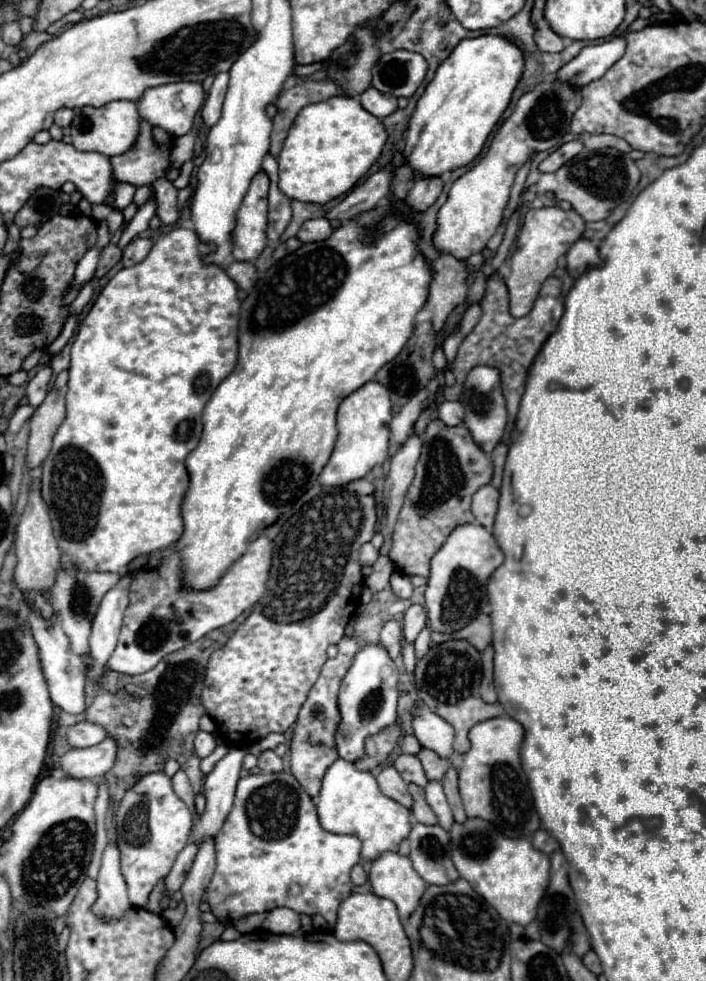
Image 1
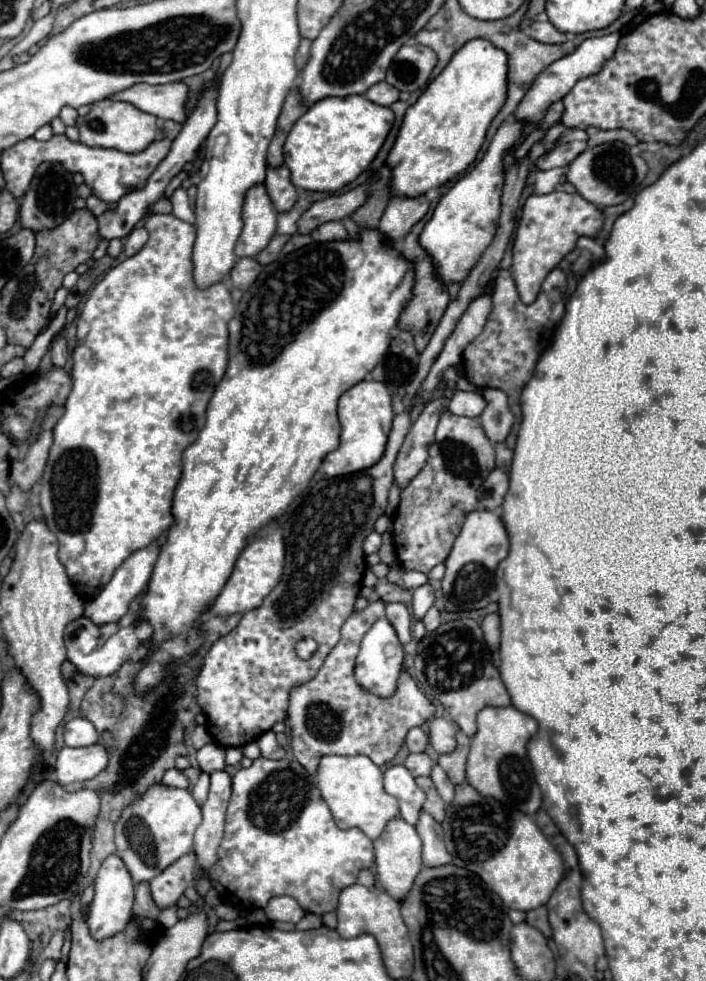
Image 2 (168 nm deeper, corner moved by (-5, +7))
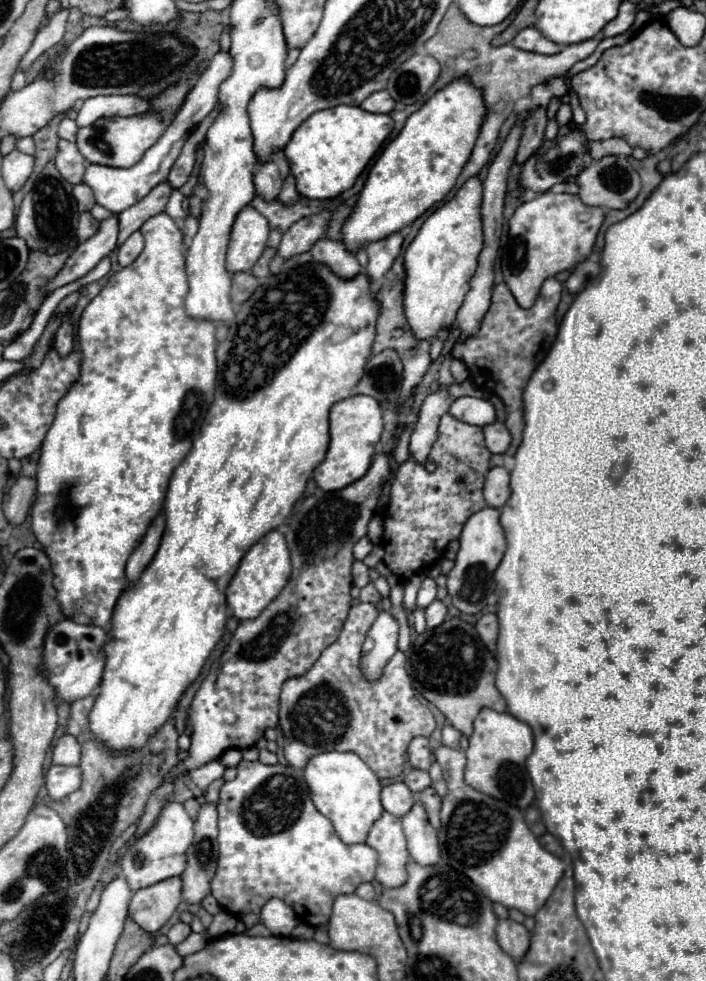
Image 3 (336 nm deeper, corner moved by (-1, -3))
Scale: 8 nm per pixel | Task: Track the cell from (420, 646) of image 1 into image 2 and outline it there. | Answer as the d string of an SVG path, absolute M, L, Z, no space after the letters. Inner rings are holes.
M432 606L432 608L426 612L426 616L424 616L424 624L426 624L426 630L428 630L428 632L436 630L436 628L442 624L442 618L440 618L440 612L438 612L436 606Z

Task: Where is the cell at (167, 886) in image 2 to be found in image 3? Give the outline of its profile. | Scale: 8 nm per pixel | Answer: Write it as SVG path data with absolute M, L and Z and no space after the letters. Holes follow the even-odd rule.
M168 878L138 890L130 902L130 916L150 934L156 934L176 912L182 900L182 880Z

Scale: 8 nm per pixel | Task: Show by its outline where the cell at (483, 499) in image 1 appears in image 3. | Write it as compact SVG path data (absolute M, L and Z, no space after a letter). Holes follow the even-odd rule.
M492 468L484 482L484 500L490 508L502 508L510 498L510 474L506 468Z

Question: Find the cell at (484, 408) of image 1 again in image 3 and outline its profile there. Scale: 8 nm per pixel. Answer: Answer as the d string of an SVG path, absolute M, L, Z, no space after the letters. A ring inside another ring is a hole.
M496 420L488 426L482 428L484 430L484 438L486 438L486 446L492 454L504 454L506 448L510 446L510 432L506 428L504 422Z

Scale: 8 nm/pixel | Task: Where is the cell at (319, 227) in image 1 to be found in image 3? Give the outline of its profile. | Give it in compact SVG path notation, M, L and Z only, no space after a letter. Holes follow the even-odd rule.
M320 238L312 246L310 252L316 262L330 266L342 278L352 278L360 272L360 264L358 264L356 256L342 242L336 242L330 238Z

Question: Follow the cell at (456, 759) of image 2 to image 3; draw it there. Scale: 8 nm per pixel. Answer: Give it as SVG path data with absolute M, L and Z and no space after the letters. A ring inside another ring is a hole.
M446 724L442 728L442 744L448 744L452 748L460 748L460 738L462 738L462 734L456 728L452 728L450 724Z

